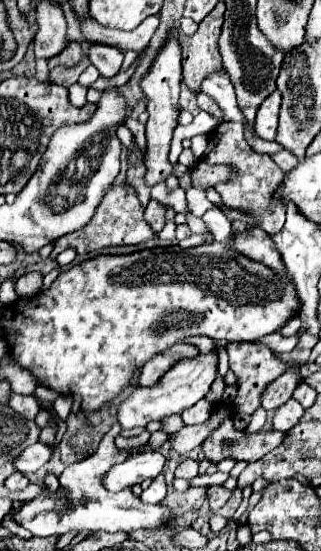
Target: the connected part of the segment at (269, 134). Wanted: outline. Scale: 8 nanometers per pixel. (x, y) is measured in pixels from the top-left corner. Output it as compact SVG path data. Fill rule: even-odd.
M275 91L261 103L261 107L257 111L255 133L265 141L275 141L277 121L279 121L279 105L281 105L281 95L279 95L279 91Z

